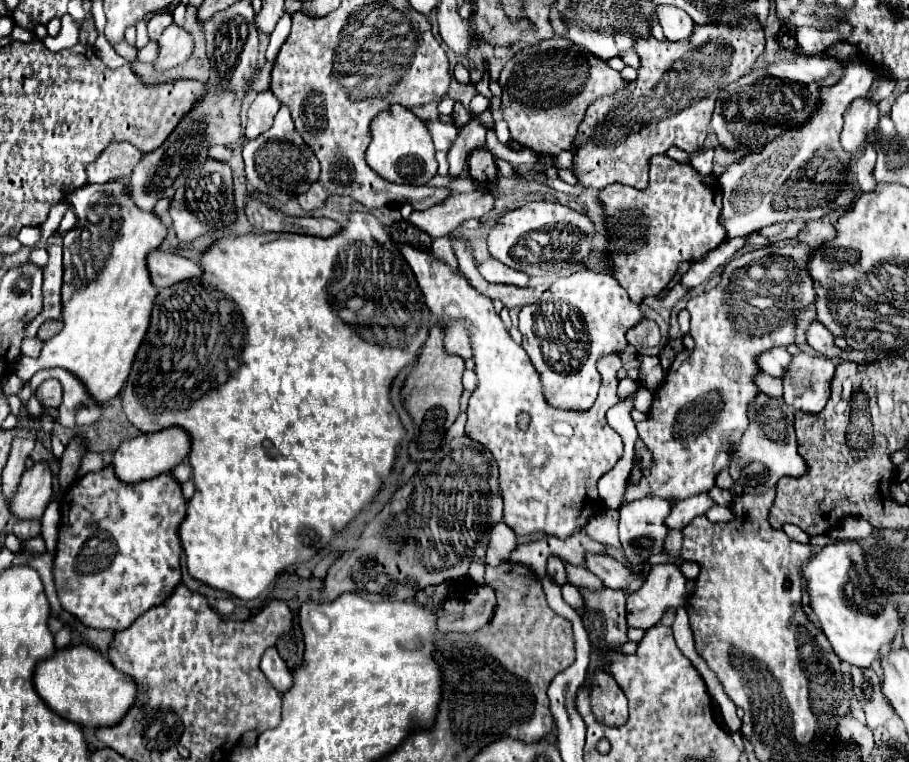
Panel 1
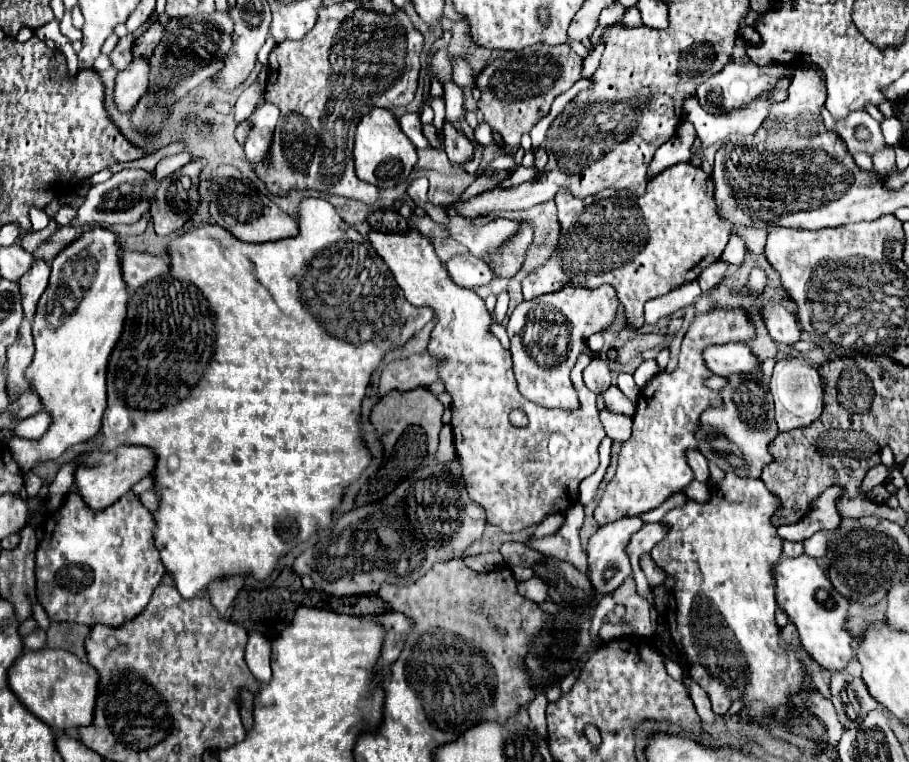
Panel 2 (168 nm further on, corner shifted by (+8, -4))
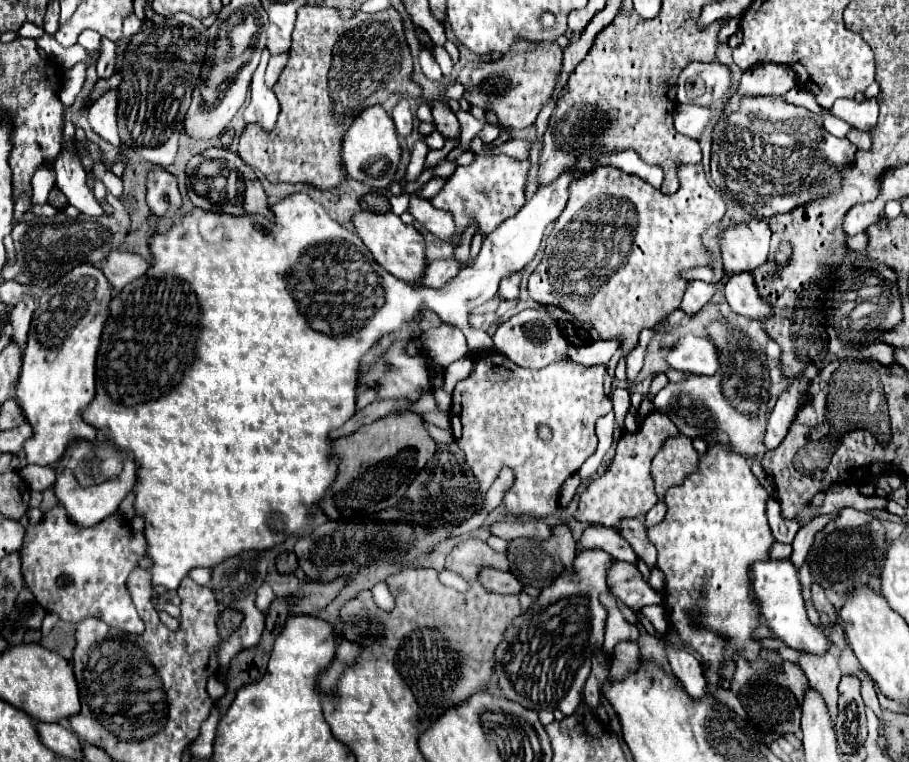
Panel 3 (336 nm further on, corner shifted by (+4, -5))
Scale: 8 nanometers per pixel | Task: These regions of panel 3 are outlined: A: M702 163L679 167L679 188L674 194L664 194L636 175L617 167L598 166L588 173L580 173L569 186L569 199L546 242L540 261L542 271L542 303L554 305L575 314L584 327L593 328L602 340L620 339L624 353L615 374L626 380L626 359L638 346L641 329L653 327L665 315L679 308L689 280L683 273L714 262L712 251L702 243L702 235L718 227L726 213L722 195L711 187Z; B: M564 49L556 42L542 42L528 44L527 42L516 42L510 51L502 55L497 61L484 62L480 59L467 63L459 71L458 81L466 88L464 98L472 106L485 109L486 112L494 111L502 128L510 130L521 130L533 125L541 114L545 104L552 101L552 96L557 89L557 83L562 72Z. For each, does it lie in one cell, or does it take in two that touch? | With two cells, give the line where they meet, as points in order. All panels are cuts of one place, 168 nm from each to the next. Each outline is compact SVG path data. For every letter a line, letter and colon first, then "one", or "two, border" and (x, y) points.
A: one
B: one

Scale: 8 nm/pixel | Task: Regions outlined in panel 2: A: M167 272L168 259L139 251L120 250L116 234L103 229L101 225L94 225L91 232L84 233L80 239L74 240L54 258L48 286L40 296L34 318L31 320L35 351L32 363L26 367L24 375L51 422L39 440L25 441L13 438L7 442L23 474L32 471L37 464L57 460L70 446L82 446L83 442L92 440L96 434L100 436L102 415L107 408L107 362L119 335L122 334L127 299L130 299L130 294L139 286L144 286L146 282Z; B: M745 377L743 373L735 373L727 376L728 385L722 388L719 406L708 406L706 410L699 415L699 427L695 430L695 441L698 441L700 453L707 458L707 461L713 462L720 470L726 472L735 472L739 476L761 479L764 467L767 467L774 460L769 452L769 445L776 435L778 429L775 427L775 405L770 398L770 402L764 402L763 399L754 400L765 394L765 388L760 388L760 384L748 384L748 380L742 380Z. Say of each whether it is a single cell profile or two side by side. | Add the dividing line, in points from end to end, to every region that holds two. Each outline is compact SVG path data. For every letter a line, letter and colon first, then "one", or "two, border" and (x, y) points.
A: two, border (120, 250), (118, 260), (120, 262), (121, 277), (126, 289), (130, 293)
B: one

